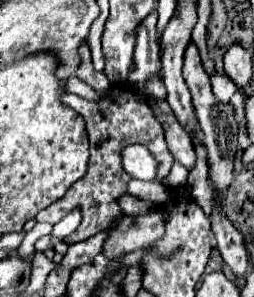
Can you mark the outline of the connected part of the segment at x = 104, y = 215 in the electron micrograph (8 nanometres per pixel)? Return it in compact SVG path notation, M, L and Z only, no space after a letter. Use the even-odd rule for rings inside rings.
M127 83L121 85L113 85L111 91L107 93L107 97L103 97L99 103L89 103L73 93L65 93L61 97L61 101L65 105L69 105L71 109L75 109L87 123L87 135L89 135L89 165L87 165L87 173L85 177L81 177L81 181L75 181L67 191L65 197L57 199L55 203L51 203L47 209L37 213L37 221L47 221L47 223L57 223L67 211L71 211L73 207L81 207L83 209L83 219L79 229L65 237L67 243L77 243L77 241L85 241L91 235L105 231L111 221L121 213L117 199L127 193L125 185L129 181L129 175L125 175L123 167L121 167L121 149L125 145L131 143L145 143L149 147L149 151L157 157L159 161L159 175L157 179L163 181L173 165L173 157L165 145L165 135L163 135L163 127L161 123L153 117L153 111L145 105L145 101L137 99L137 93L133 89L129 89Z

